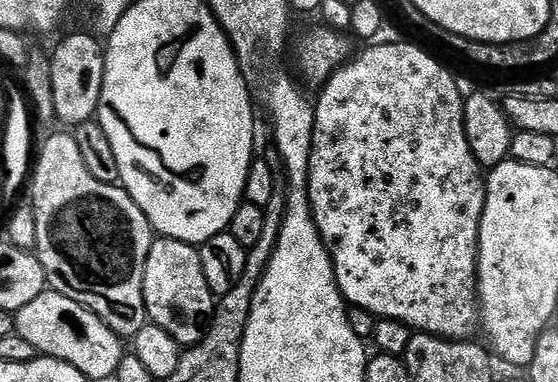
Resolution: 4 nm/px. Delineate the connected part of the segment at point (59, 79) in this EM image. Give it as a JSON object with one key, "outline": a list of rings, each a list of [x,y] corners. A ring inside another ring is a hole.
{"outline":[[[72,34],[65,42],[57,44],[56,51],[51,51],[50,80],[54,88],[56,118],[64,121],[68,128],[96,118],[104,83],[104,52],[105,47],[99,46],[88,34]]]}

